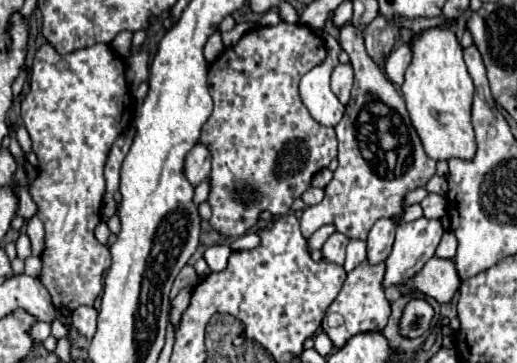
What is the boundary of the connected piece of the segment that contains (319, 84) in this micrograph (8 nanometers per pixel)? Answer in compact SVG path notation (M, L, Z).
M326 35L324 41L328 57L322 65L314 67L300 79L300 97L318 123L336 127L344 115L344 105L340 105L338 97L330 89L330 73L338 65L340 43L330 35Z

